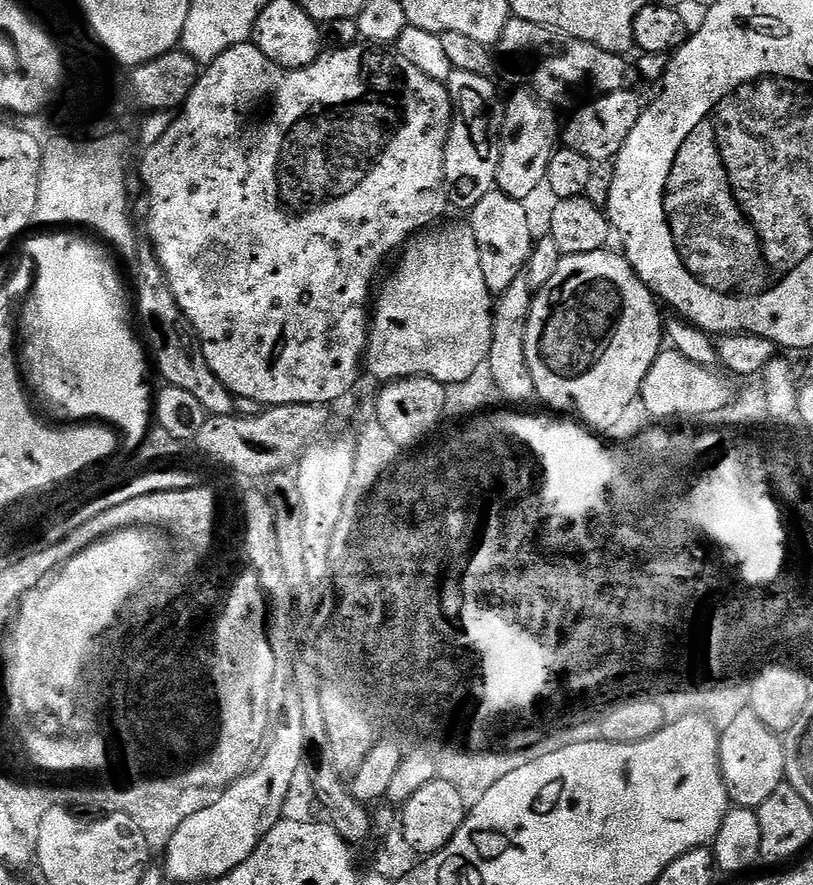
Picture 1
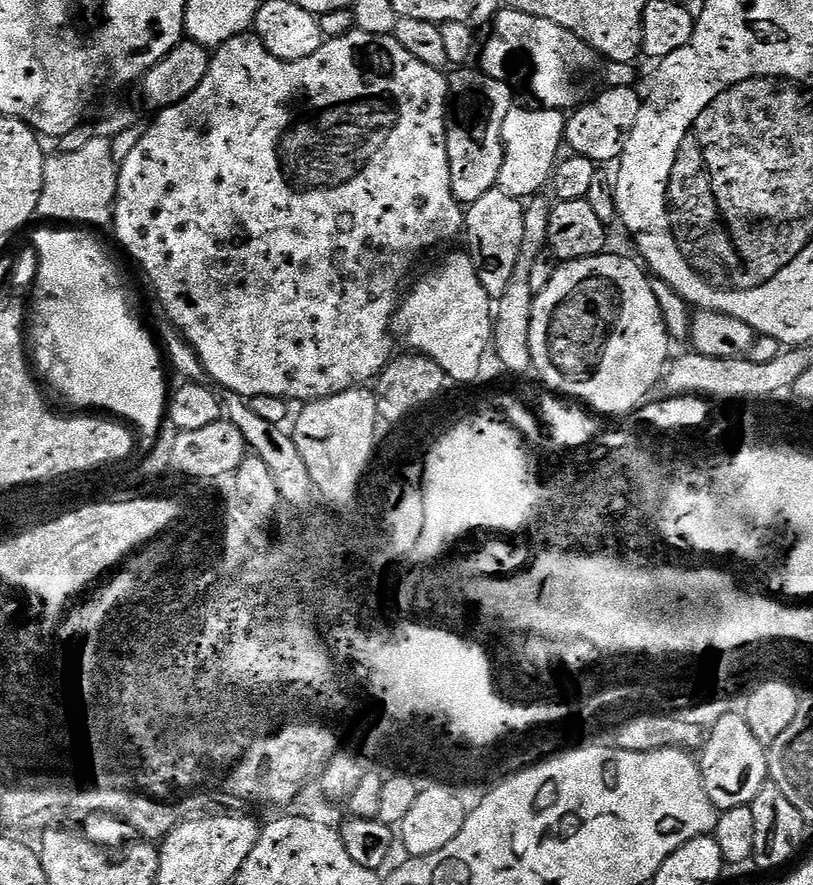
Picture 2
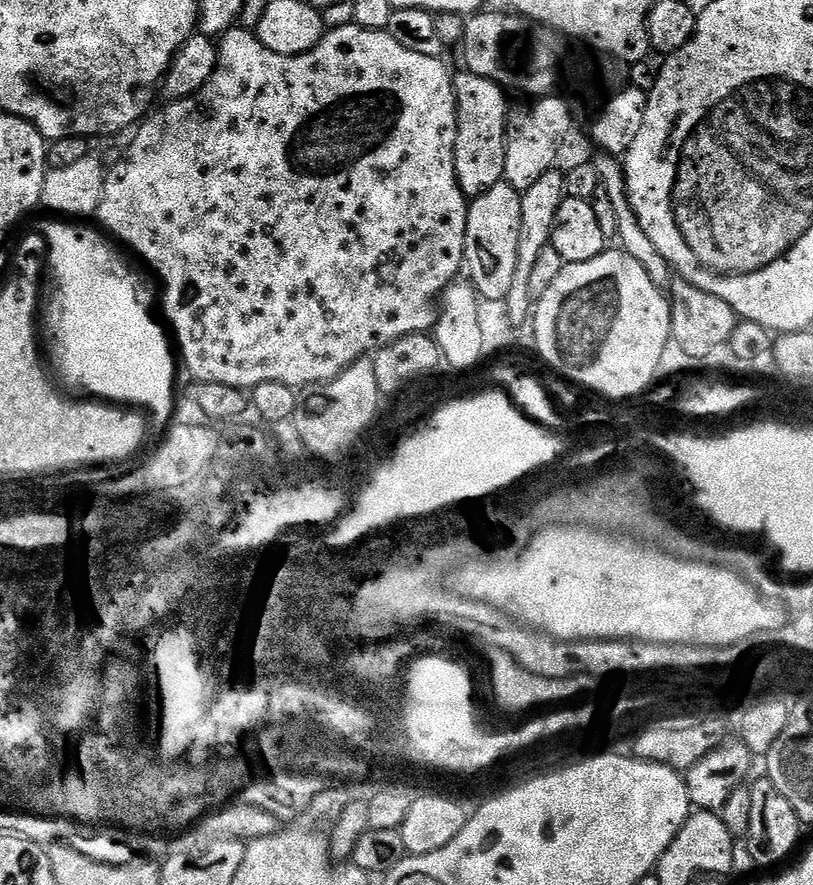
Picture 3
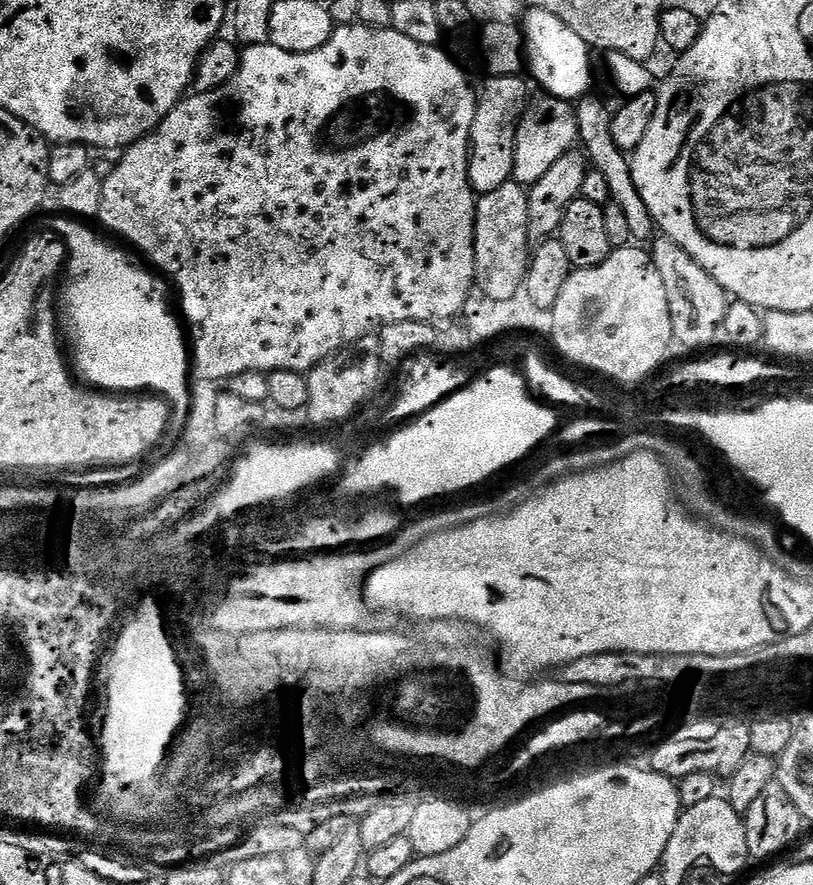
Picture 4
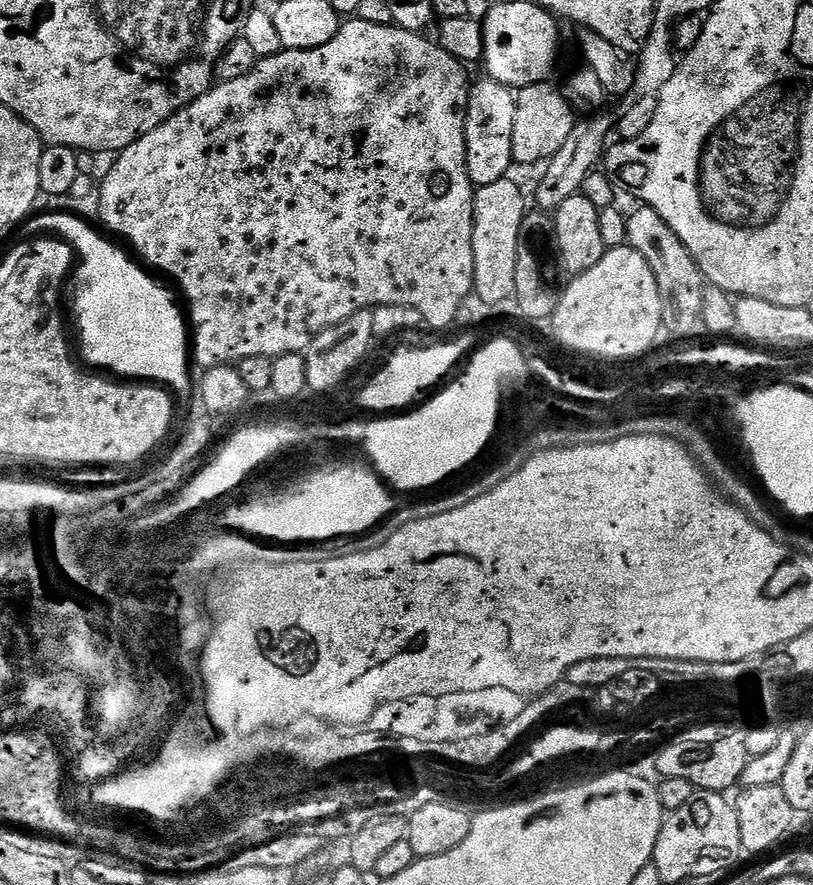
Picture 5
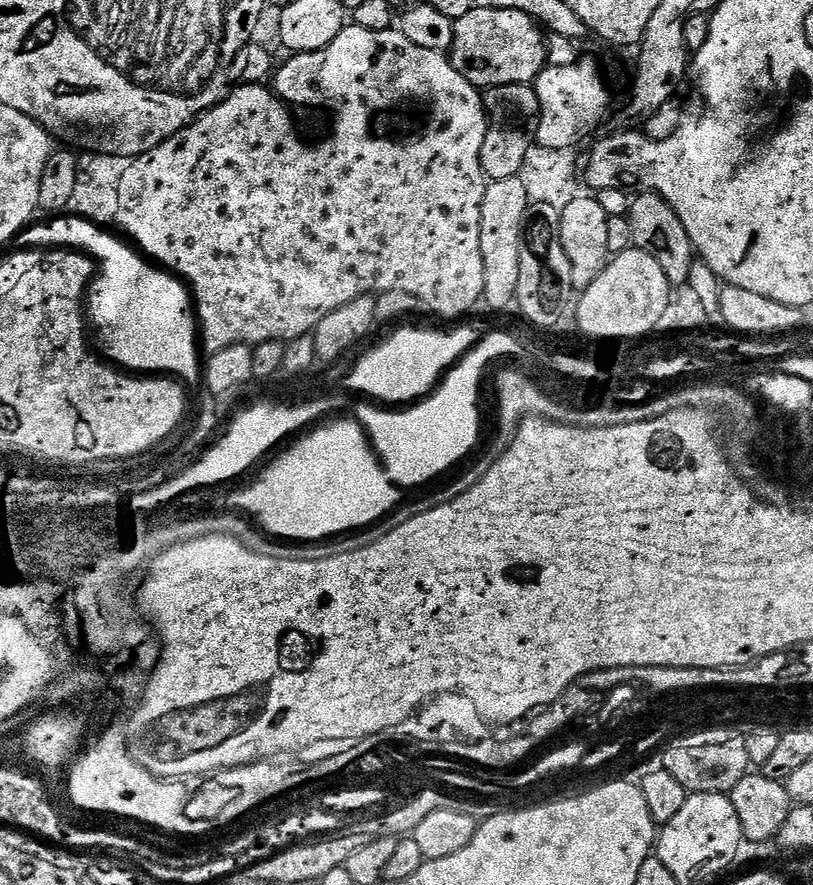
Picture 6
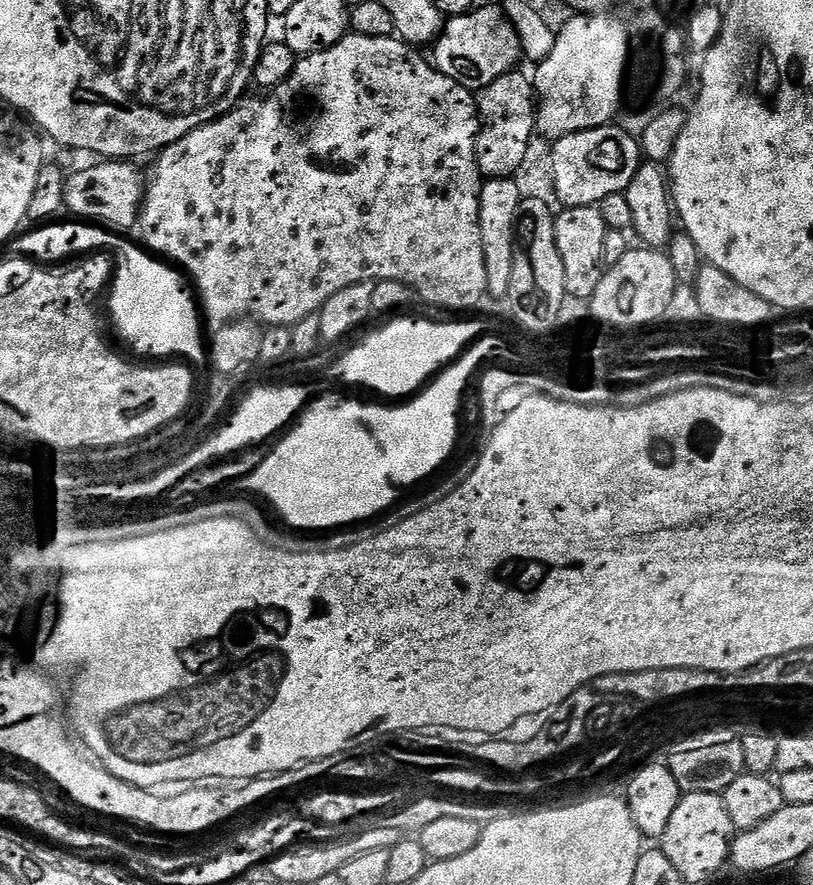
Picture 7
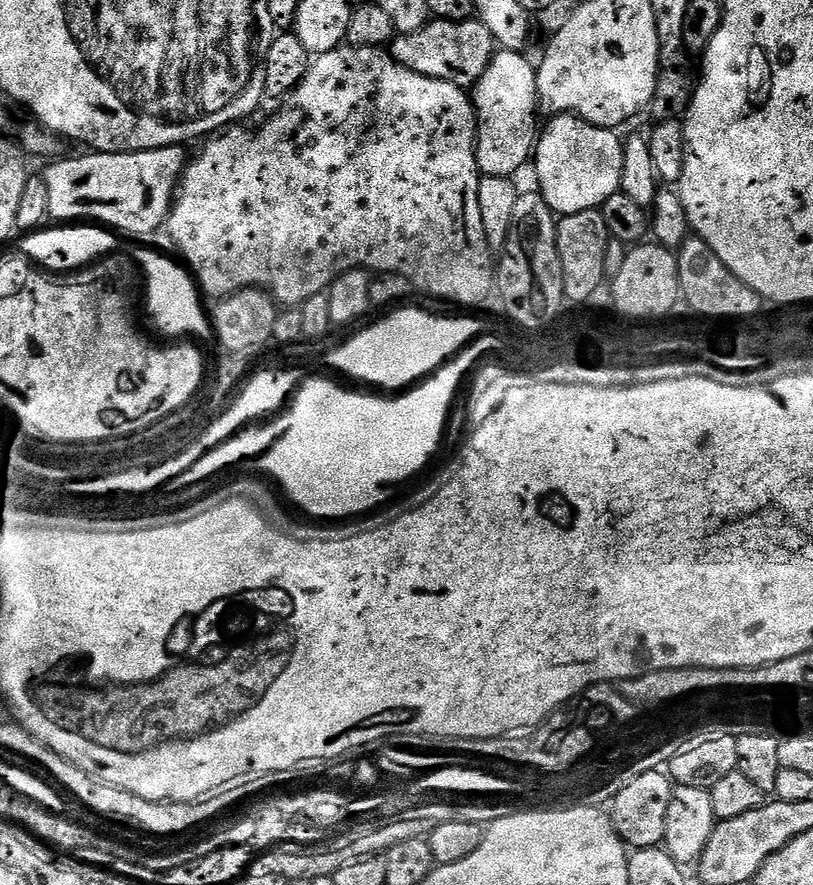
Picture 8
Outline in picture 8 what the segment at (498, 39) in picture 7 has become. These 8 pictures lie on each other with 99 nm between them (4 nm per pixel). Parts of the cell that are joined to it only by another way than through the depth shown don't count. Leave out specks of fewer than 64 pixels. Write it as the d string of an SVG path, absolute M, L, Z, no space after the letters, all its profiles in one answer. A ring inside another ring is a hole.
M433 19L422 30L397 35L390 45L390 51L402 66L468 90L480 81L496 55L498 45L480 20Z

